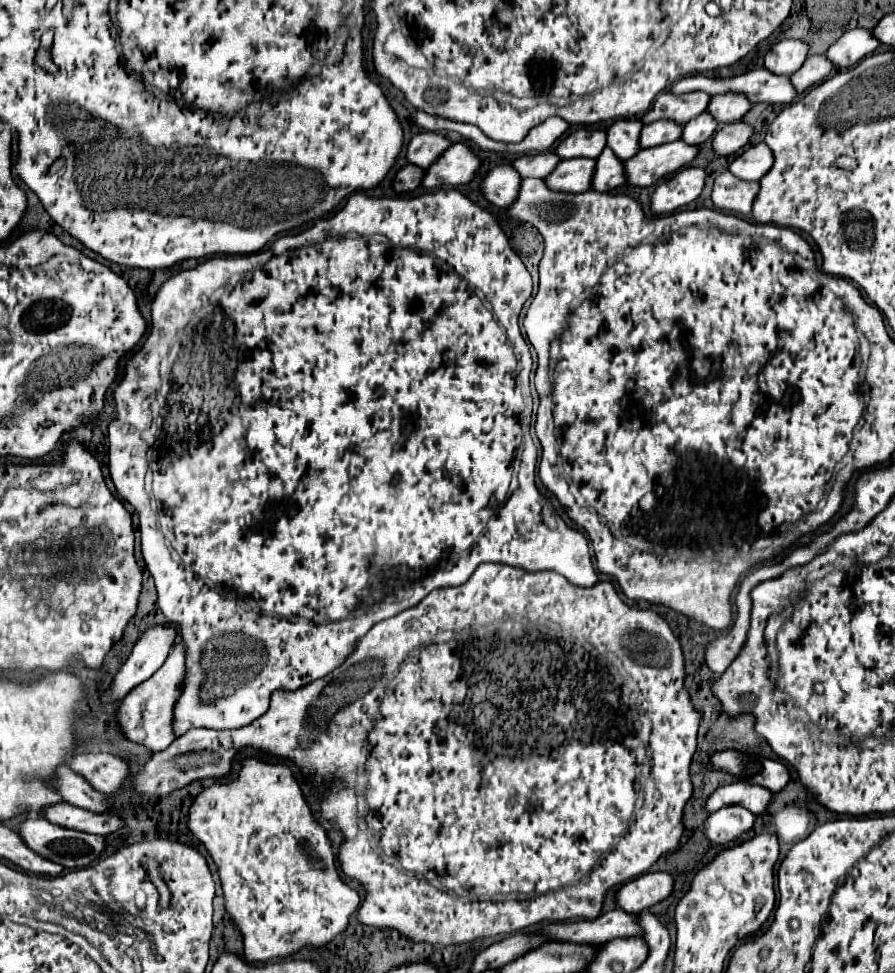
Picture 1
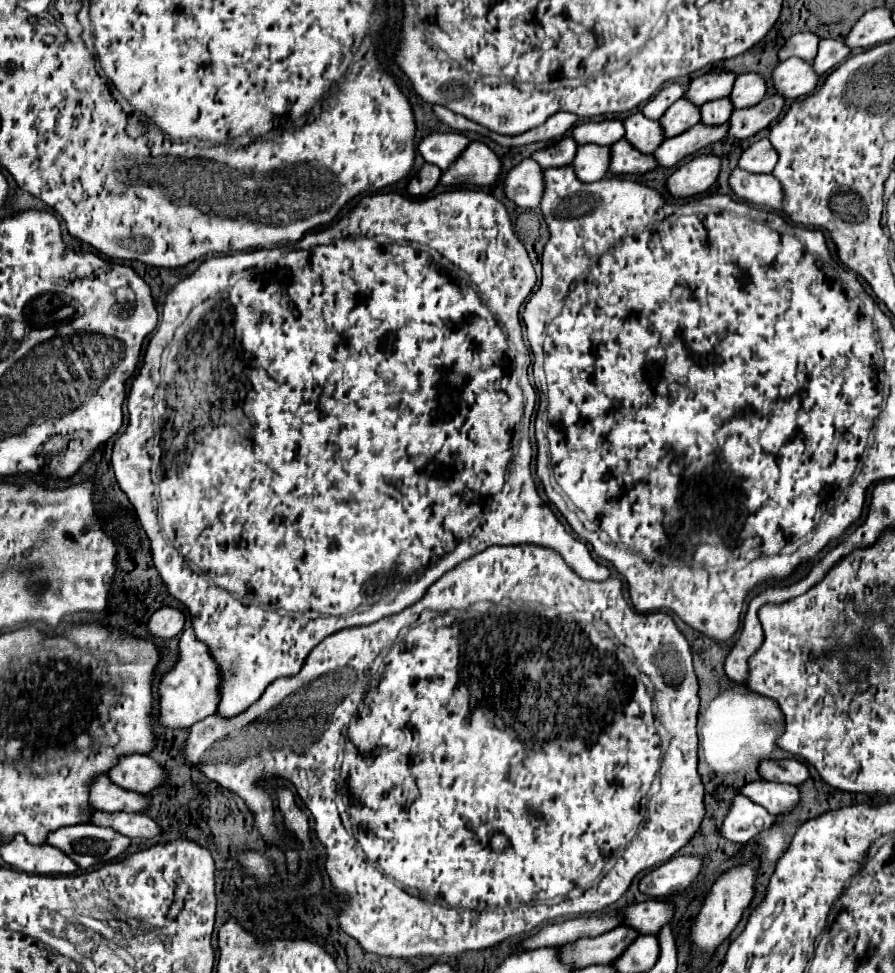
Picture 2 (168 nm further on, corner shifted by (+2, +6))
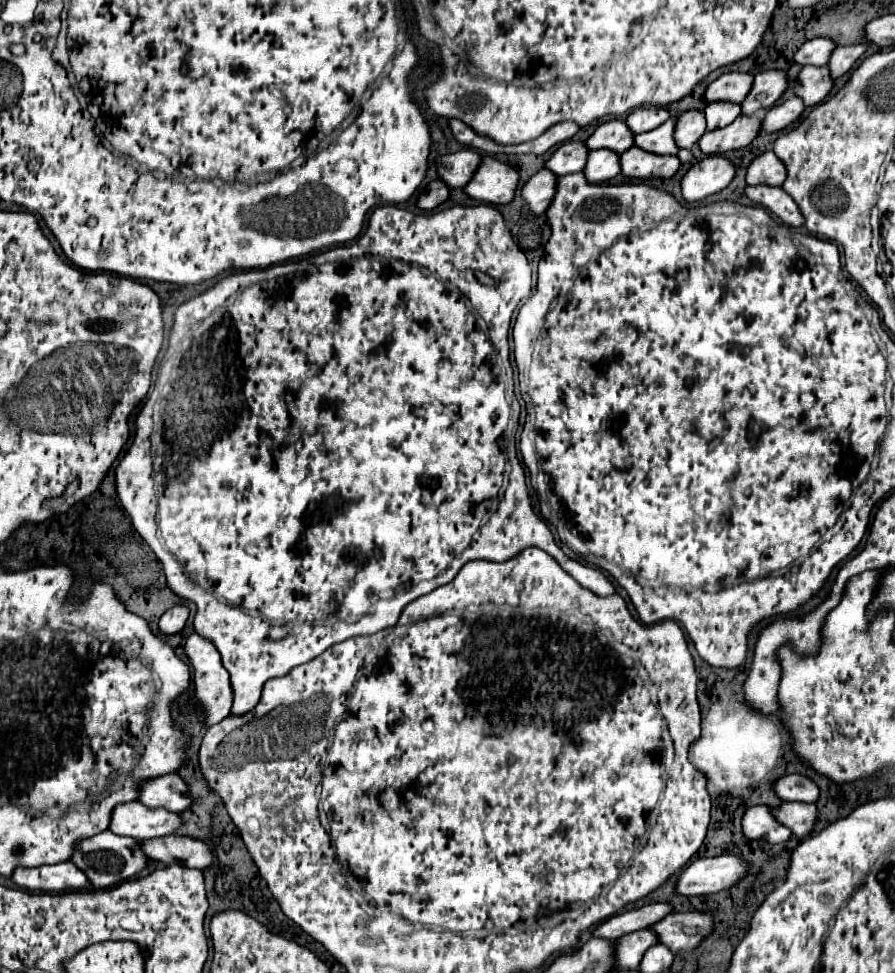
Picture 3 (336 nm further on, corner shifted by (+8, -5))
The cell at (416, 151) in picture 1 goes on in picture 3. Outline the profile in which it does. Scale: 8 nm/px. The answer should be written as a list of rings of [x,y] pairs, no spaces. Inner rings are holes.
[[[464,149],[452,155],[438,157],[438,173],[446,185],[462,189],[474,177],[474,171],[478,171],[480,163],[482,155],[478,151]]]

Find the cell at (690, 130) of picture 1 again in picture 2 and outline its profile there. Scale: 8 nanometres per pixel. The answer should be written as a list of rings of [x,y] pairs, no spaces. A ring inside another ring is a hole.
[[[718,98],[712,102],[706,102],[700,108],[700,122],[708,124],[708,126],[716,126],[716,124],[726,124],[730,120],[730,114],[734,112],[732,104],[728,98]]]

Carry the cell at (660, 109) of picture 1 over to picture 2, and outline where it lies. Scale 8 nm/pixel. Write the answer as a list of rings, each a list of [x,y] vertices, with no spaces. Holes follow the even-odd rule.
[[[730,72],[704,74],[704,76],[698,76],[698,78],[692,78],[684,98],[692,100],[696,106],[706,104],[708,100],[724,98],[724,96],[730,94],[734,78],[736,78],[736,74],[730,74]]]

